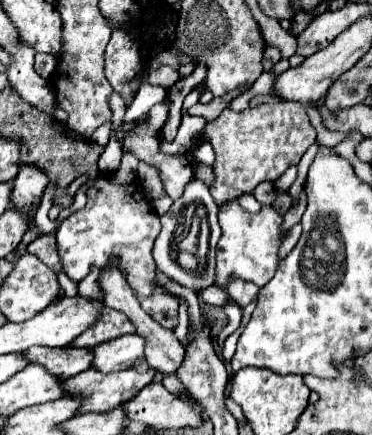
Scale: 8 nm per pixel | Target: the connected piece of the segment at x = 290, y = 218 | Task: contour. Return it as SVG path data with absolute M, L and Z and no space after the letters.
M304 190L300 194L300 201L297 204L292 204L291 208L283 217L281 226L282 232L288 232L296 223L301 221L302 215L306 209L306 194Z

